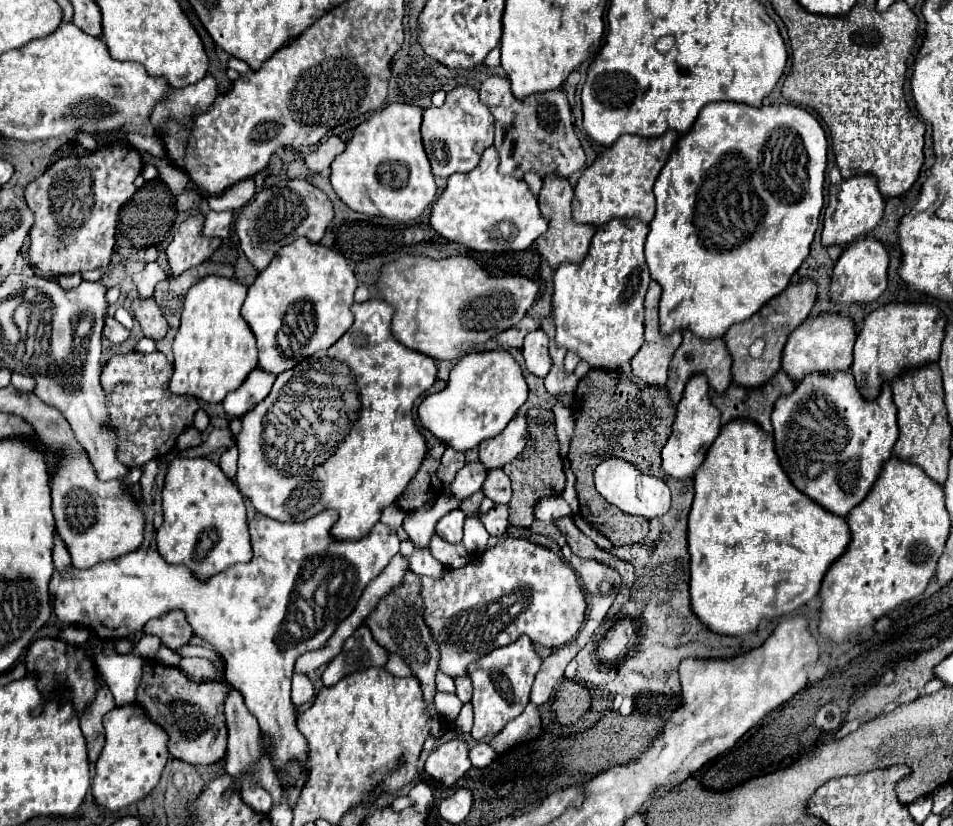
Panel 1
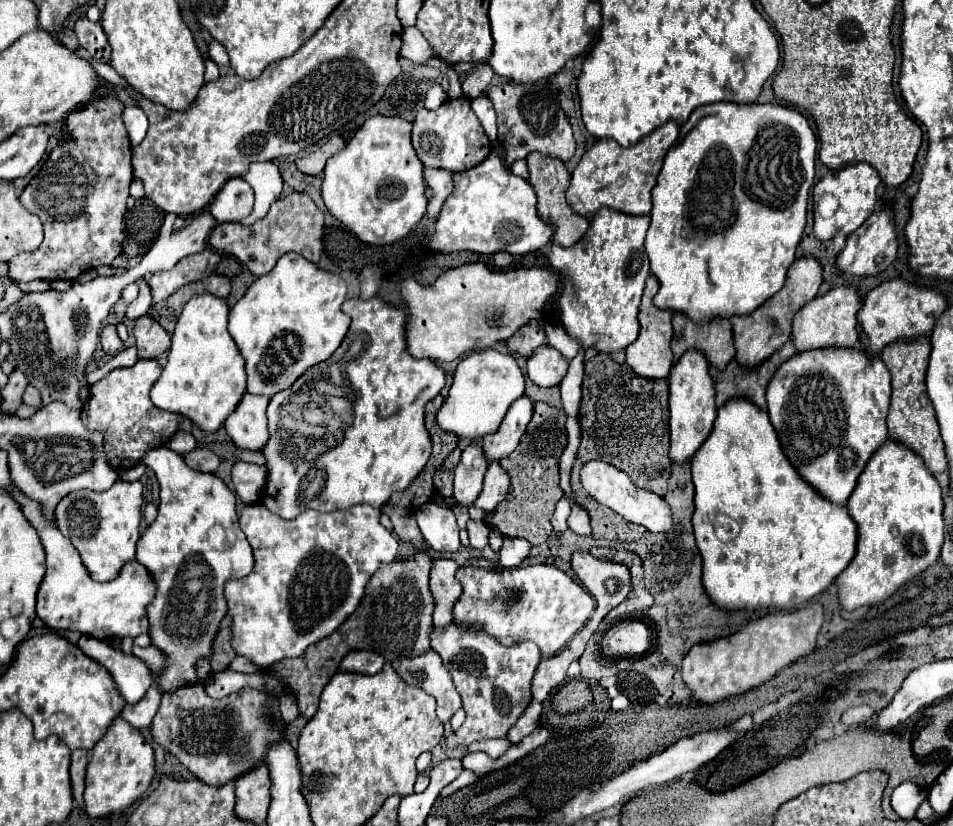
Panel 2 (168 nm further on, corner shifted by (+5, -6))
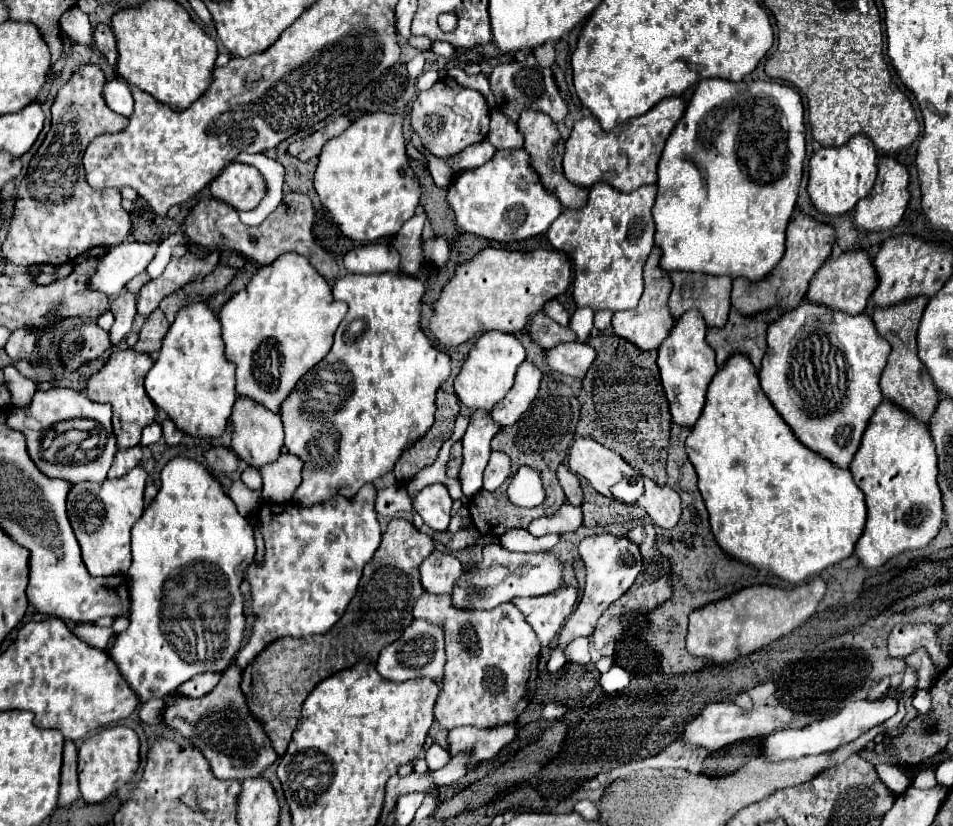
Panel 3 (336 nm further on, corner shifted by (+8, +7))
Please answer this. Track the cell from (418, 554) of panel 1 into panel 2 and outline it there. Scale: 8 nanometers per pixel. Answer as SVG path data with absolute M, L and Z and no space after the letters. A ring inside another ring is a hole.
M431 559L431 593L435 599L433 627L447 627L453 621L451 607L461 595L461 585L455 579L459 565L451 559Z

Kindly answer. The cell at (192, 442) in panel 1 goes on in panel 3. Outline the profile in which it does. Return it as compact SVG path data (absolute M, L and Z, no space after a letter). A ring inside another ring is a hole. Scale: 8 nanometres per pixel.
M220 446L210 448L206 452L206 460L214 470L220 470L220 472L226 472L226 474L238 470L238 456L230 448L220 448Z

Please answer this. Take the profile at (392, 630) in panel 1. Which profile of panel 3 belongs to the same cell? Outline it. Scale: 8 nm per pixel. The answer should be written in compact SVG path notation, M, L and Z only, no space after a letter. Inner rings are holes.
M394 518L382 534L382 544L374 558L364 566L356 596L340 622L334 624L334 632L328 630L324 634L304 638L274 640L244 668L242 692L246 696L246 704L252 716L262 724L278 756L286 752L300 720L302 702L316 684L366 658L376 662L380 650L400 638L404 628L410 626L414 620L412 606L424 592L418 568L430 552L434 552L434 540L430 536L422 534L406 518Z

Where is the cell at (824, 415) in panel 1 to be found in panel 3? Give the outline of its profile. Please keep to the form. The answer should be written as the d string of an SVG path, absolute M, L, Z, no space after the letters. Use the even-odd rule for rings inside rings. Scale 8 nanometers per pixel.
M808 300L774 320L766 330L766 340L766 358L762 358L760 368L760 386L764 394L804 446L822 454L834 464L848 468L874 410L882 402L880 374L886 366L890 344L878 334L868 314L842 314Z

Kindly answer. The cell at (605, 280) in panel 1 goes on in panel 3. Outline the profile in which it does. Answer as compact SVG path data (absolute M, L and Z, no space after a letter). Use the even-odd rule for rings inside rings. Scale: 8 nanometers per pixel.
M598 182L590 188L588 202L578 210L562 210L562 214L552 222L548 230L550 244L564 252L574 264L574 282L572 282L572 296L578 306L590 306L592 310L630 310L638 304L644 282L642 282L642 268L646 258L654 246L654 220L652 220L652 206L656 198L656 184L640 186L634 192L618 192L610 184Z

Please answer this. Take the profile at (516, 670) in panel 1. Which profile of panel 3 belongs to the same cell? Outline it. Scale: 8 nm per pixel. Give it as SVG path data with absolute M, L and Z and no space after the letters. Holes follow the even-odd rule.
M424 592L422 598L418 598L418 602L414 604L414 610L412 610L414 618L424 618L432 624L442 624L444 626L444 632L446 632L446 664L444 664L444 682L442 682L442 690L436 698L436 706L434 706L434 718L438 720L440 728L442 730L452 730L452 728L458 728L458 726L476 726L476 728L494 728L494 726L502 726L502 724L510 724L514 720L518 720L518 716L526 710L528 706L528 680L530 680L530 674L534 670L534 676L538 676L536 668L538 668L538 660L540 660L540 642L532 630L532 626L526 622L524 614L512 604L500 604L496 606L494 610L456 610L452 604L450 604L450 594L430 594L430 592Z

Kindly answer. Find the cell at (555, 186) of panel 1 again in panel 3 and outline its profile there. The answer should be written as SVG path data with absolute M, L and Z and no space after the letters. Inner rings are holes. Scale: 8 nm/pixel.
M522 110L520 118L518 118L518 126L520 130L524 132L524 148L528 150L530 154L530 162L534 166L534 170L540 174L540 180L542 184L546 186L546 190L550 190L552 194L558 196L558 200L562 202L564 208L572 210L572 208L582 208L588 200L588 188L582 188L582 186L576 186L572 184L564 172L562 172L562 154L564 154L564 140L560 136L560 132L556 130L556 124L552 122L550 116L542 114L542 112L536 112L536 110Z

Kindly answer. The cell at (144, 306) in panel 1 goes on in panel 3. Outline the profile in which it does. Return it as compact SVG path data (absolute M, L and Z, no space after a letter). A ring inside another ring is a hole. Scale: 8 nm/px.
M160 308L154 310L144 322L144 326L140 330L140 338L134 344L134 350L146 352L146 354L152 354L152 352L160 350L160 344L166 336L168 328L170 328L170 324L166 322L166 316L162 314L162 310Z

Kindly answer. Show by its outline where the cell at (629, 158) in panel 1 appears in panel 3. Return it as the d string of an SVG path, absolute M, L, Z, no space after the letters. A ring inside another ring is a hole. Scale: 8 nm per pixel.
M670 96L658 102L654 108L650 108L646 114L618 124L610 132L604 132L594 116L584 116L576 120L564 146L562 164L566 178L586 188L590 188L596 182L606 182L620 192L632 192L644 184L654 184L658 160L662 156L668 134L684 116L684 110L684 96Z

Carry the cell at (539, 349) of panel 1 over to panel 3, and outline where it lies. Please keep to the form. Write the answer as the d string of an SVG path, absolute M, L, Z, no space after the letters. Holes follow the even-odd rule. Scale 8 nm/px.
M568 342L556 346L554 350L546 350L546 362L552 370L580 380L588 374L594 358L596 350L580 342Z

